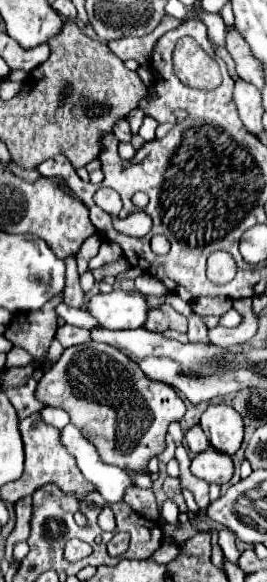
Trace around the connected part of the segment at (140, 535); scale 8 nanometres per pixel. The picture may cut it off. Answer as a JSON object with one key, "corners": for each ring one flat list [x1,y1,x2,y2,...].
{"corners":[[124,501,110,505,116,517,116,533,128,531,132,535,130,549,122,555,124,559,148,559,162,545,162,529,158,523,142,517]]}

